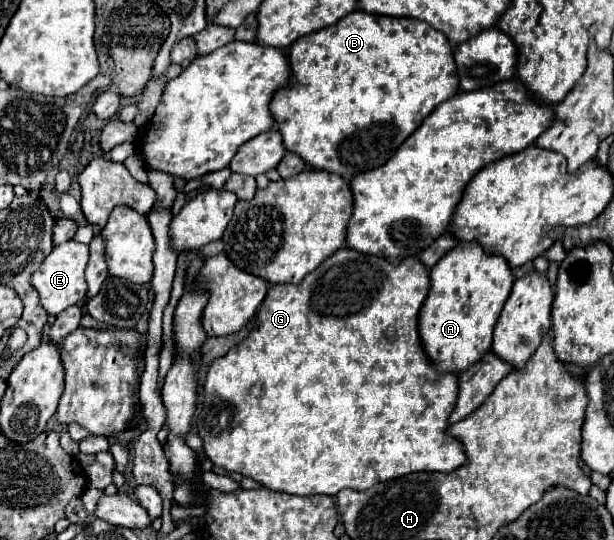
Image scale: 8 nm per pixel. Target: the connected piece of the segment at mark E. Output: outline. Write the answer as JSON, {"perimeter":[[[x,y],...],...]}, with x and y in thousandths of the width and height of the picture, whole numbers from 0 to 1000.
{"perimeter":[[[116,443],[109,450],[93,454],[86,461],[86,469],[77,472],[70,491],[54,506],[50,528],[64,539],[67,565],[80,583],[96,583],[103,572],[109,572],[116,565],[129,565],[138,557],[142,520],[138,520],[135,506],[142,494],[142,480],[145,480],[145,457]]]}

